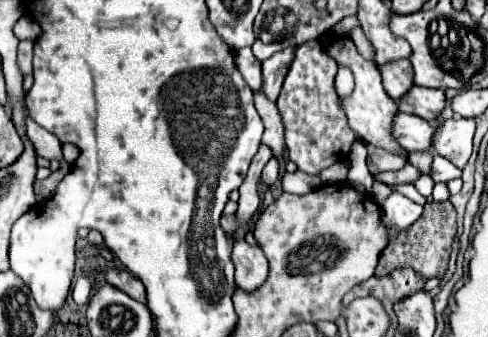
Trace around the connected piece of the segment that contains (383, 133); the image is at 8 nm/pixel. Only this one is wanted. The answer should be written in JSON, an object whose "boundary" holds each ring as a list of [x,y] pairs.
{"boundary":[[[327,34],[329,42],[325,44],[325,52],[335,58],[337,64],[343,64],[347,68],[351,68],[351,72],[355,74],[355,90],[349,98],[341,100],[341,106],[345,108],[349,126],[355,130],[355,134],[365,140],[367,144],[373,144],[377,148],[383,148],[391,154],[403,154],[407,156],[407,152],[397,144],[397,140],[393,138],[393,118],[399,112],[397,104],[387,96],[383,84],[381,84],[381,74],[377,70],[377,66],[373,62],[367,62],[355,48],[355,44],[351,42],[351,38],[345,36],[337,36],[337,34]]]}

